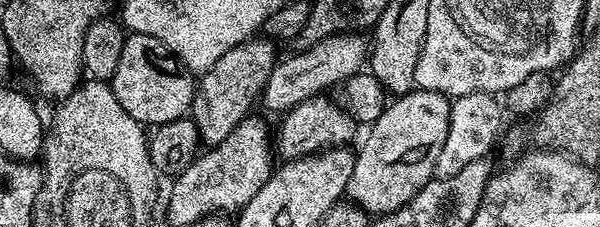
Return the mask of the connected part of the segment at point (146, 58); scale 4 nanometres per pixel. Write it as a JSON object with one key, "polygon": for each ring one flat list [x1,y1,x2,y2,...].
{"polygon":[[131,32,127,36,125,46,121,46,117,70,109,83,117,102,121,102,121,110,144,126,184,119,191,111,197,87,196,77,160,40,140,32]]}

